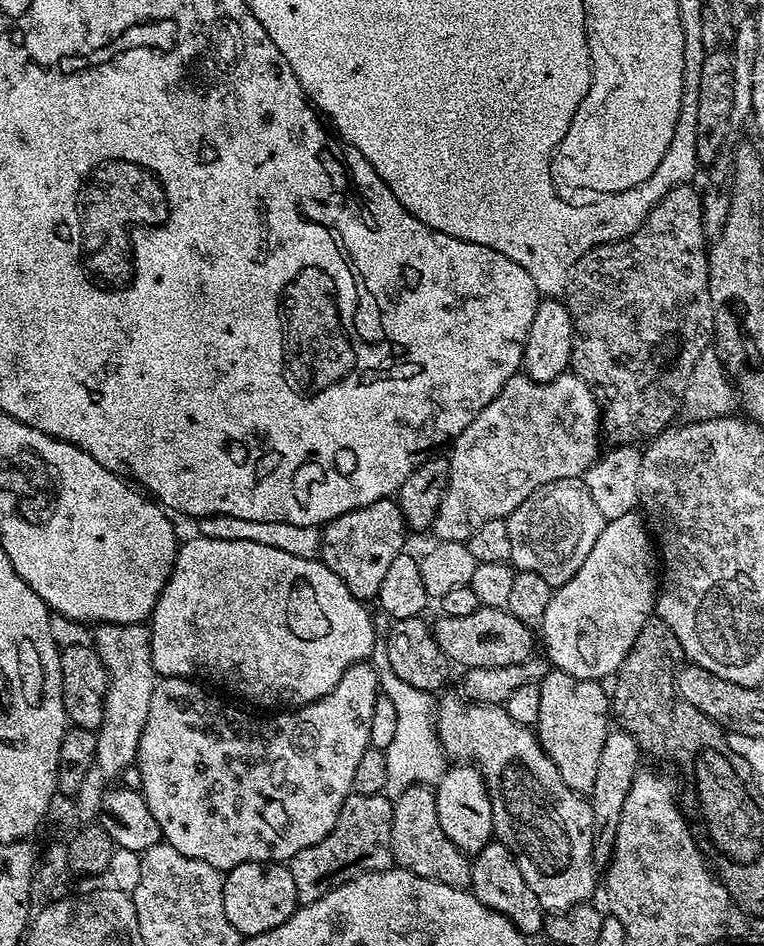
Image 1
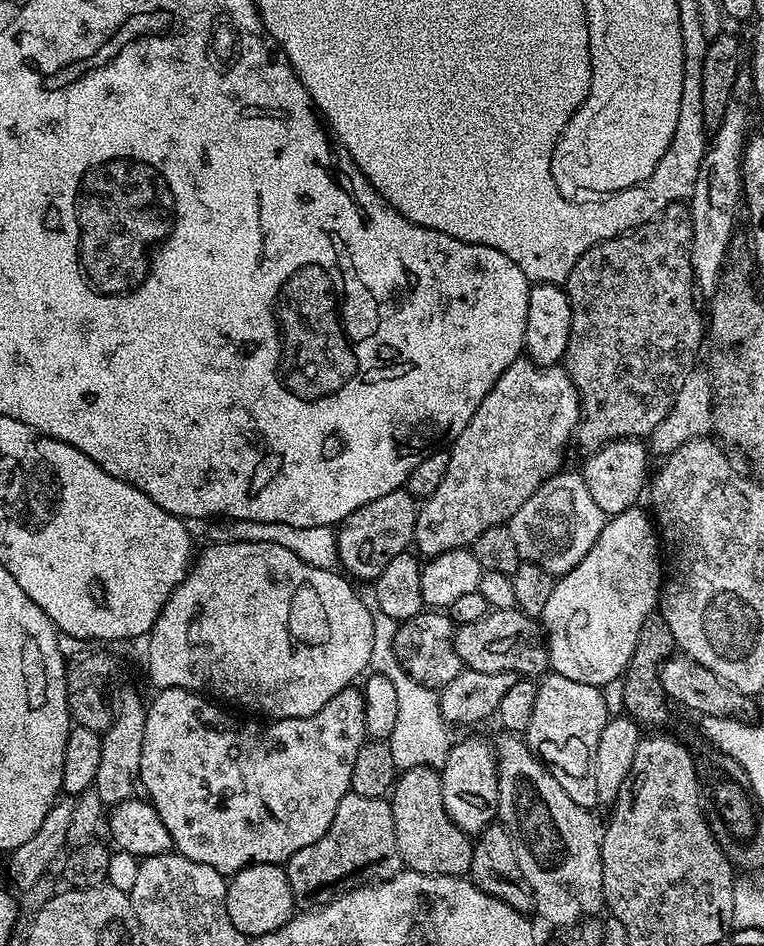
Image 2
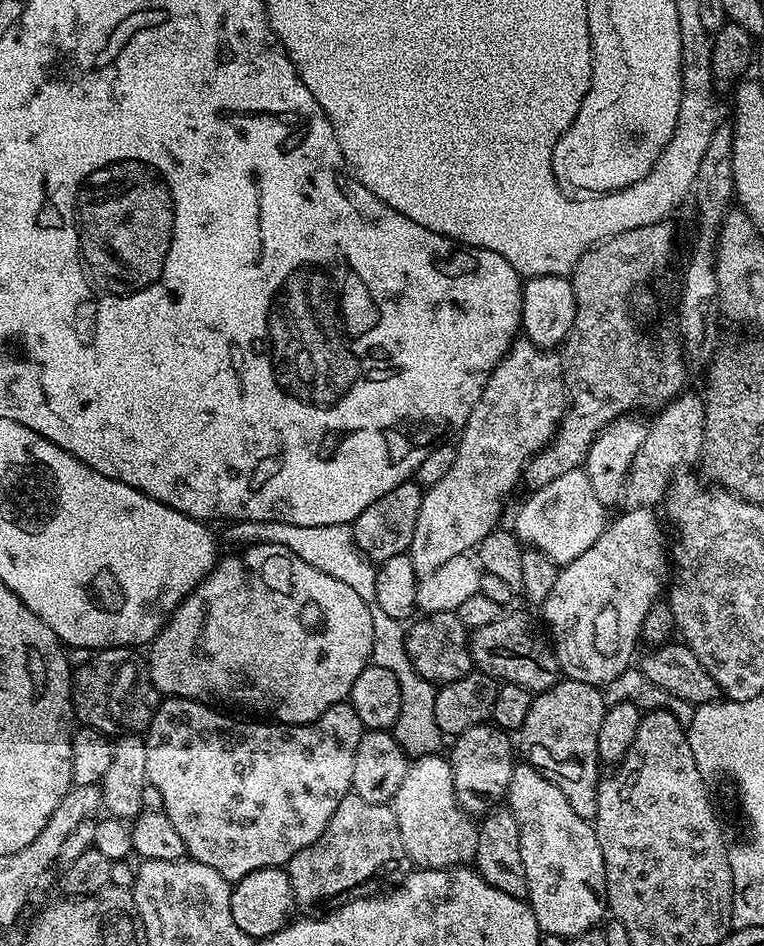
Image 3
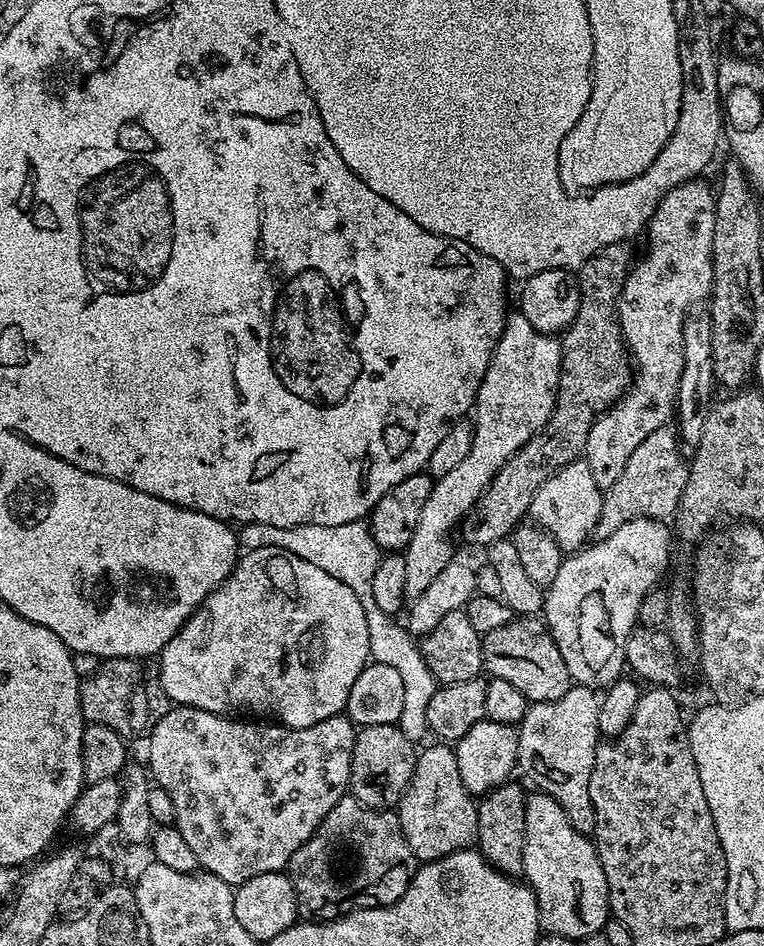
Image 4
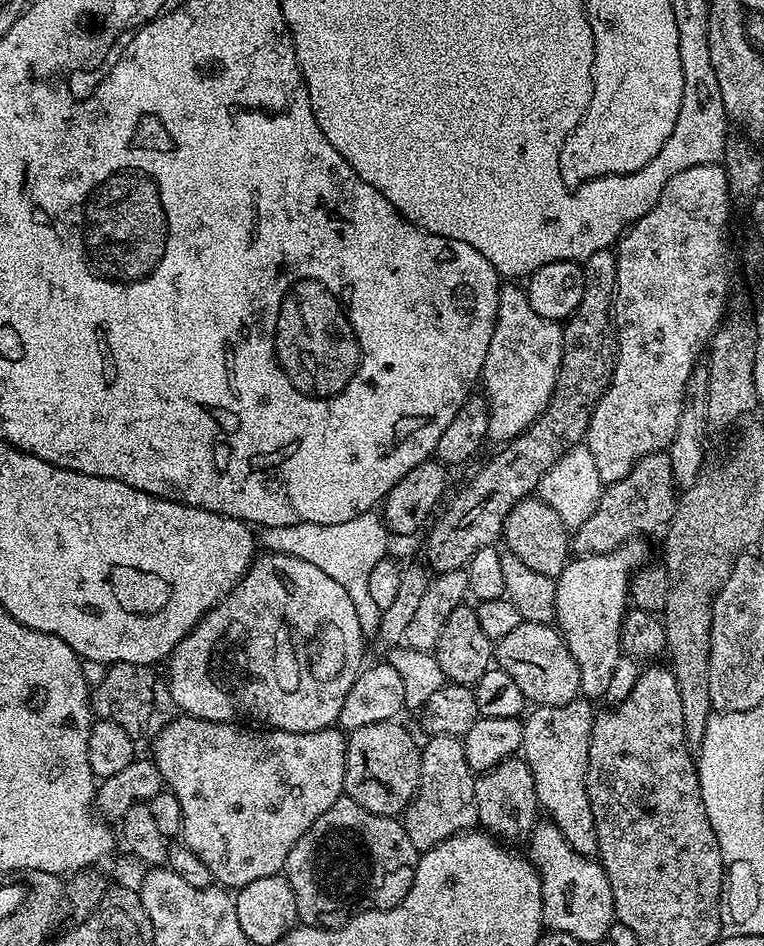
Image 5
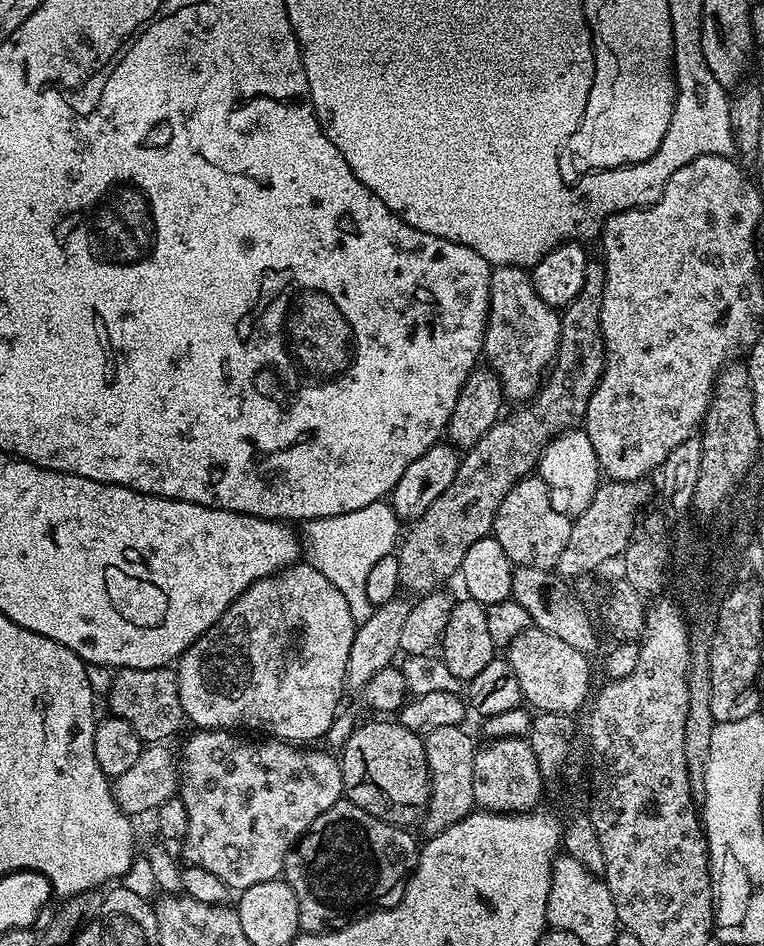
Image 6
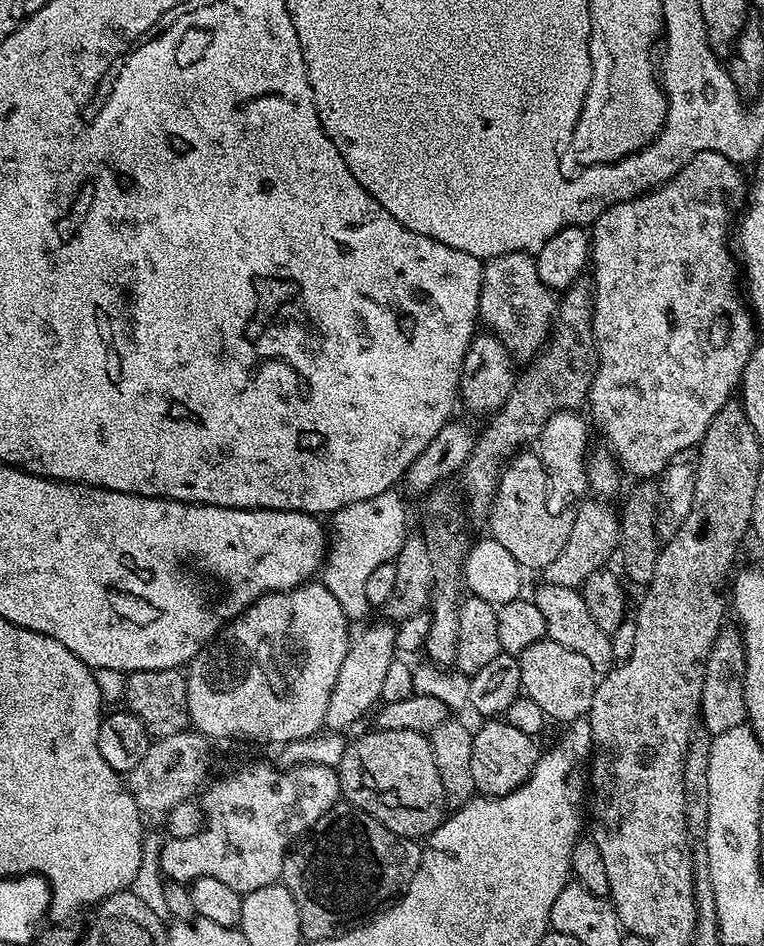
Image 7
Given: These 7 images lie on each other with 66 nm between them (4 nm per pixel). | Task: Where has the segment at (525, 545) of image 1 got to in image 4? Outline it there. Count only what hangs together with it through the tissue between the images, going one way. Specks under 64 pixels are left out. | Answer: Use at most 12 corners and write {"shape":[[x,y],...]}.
{"shape":[[581,458],[542,482],[530,516],[561,550],[595,533],[602,490]]}

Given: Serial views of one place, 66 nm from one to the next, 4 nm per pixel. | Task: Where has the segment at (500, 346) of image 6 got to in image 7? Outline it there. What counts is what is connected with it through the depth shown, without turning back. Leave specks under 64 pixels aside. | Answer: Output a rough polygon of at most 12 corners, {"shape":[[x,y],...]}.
{"shape":[[535,255],[483,261],[479,319],[513,361],[548,343]]}

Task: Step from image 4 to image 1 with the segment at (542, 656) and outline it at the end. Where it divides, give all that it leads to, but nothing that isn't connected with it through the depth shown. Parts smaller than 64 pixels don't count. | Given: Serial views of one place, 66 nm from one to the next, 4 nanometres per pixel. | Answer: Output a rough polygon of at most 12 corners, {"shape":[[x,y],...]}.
{"shape":[[507,608],[441,615],[432,633],[461,669],[533,659],[532,632]]}

